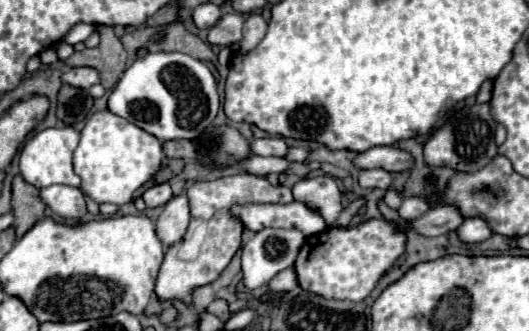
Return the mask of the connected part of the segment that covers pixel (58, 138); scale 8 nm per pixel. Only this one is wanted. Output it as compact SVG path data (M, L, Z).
M71 126L67 128L47 128L43 132L33 134L23 150L21 150L21 160L19 160L19 168L21 168L21 176L25 178L25 182L33 184L35 188L45 188L51 184L67 184L67 186L79 186L79 176L73 170L73 150L77 148L79 142L79 132Z

